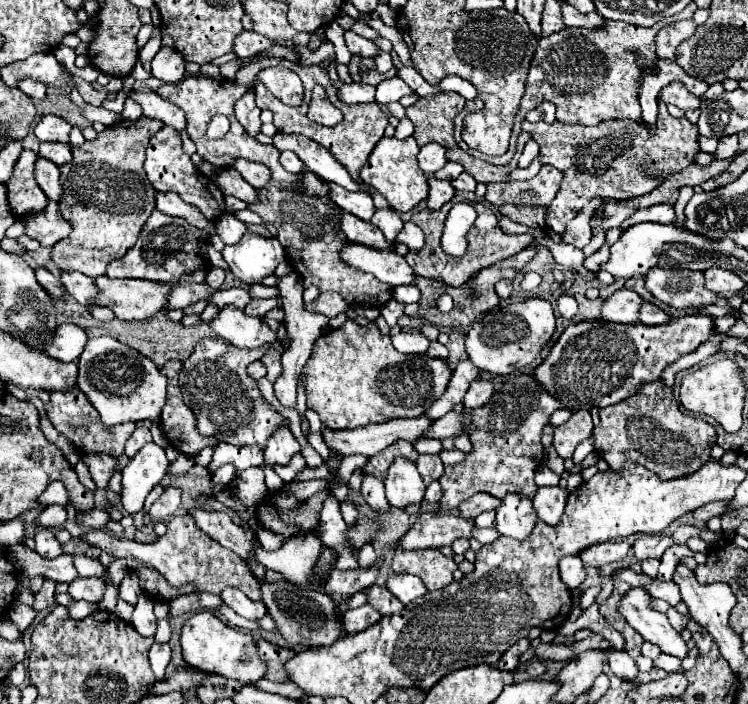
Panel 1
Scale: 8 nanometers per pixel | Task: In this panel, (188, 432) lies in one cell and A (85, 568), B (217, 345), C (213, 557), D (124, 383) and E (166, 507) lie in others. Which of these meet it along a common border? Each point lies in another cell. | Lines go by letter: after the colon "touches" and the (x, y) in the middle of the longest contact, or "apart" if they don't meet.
A: apart
B: touches (191, 408)
C: apart
D: touches (166, 392)
E: apart

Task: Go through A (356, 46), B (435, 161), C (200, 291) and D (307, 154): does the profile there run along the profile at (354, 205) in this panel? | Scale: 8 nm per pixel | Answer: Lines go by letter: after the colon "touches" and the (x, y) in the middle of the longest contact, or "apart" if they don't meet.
A: apart
B: apart
C: apart
D: touches (343, 186)

